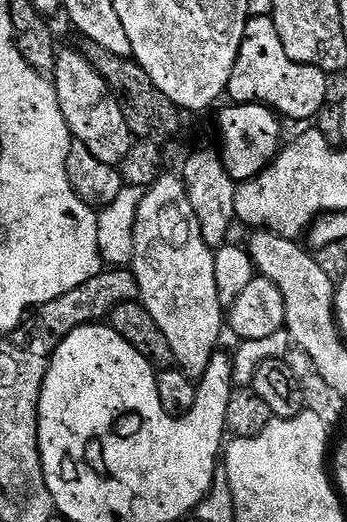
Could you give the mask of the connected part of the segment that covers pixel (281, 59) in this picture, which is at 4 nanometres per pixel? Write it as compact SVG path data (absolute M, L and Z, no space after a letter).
M251 16L244 26L244 38L232 70L228 96L235 104L265 104L279 117L290 120L310 120L328 103L330 92L327 73L311 64L292 62L276 34L276 26L270 16Z

